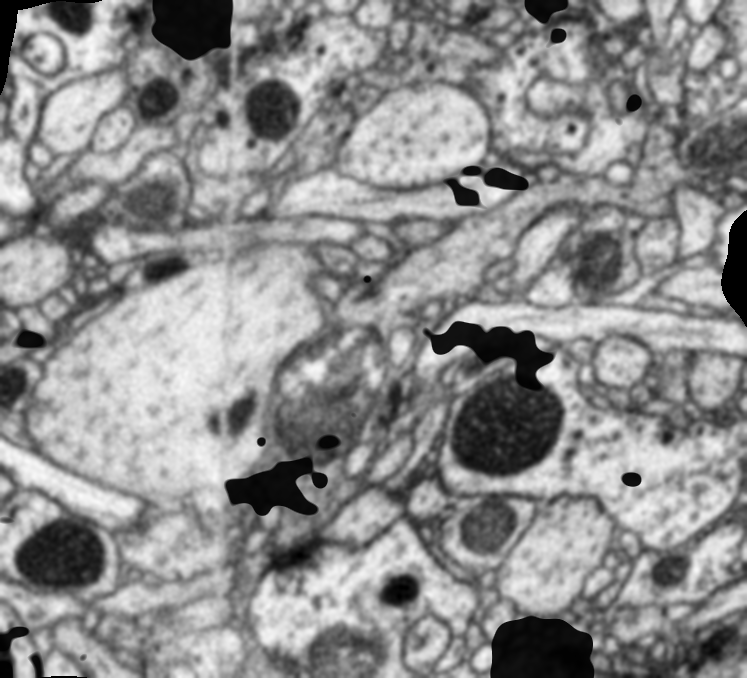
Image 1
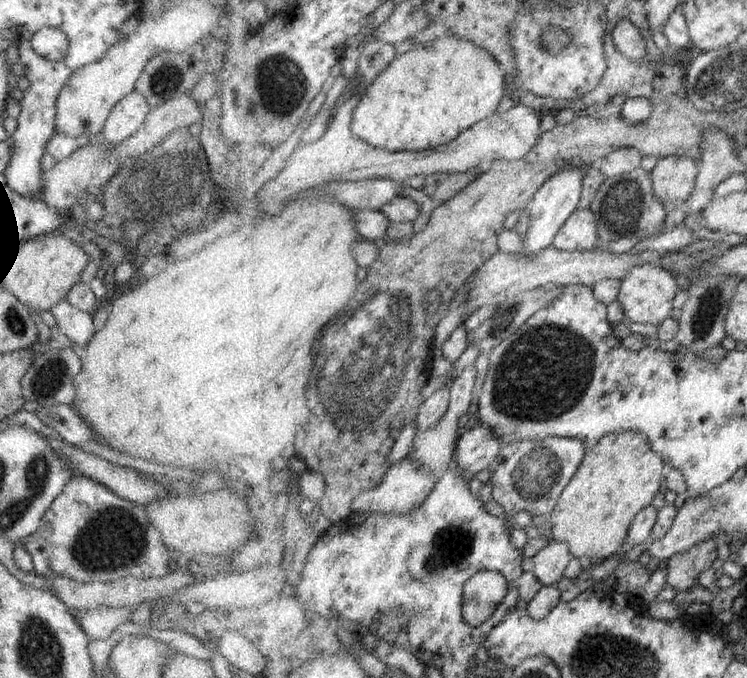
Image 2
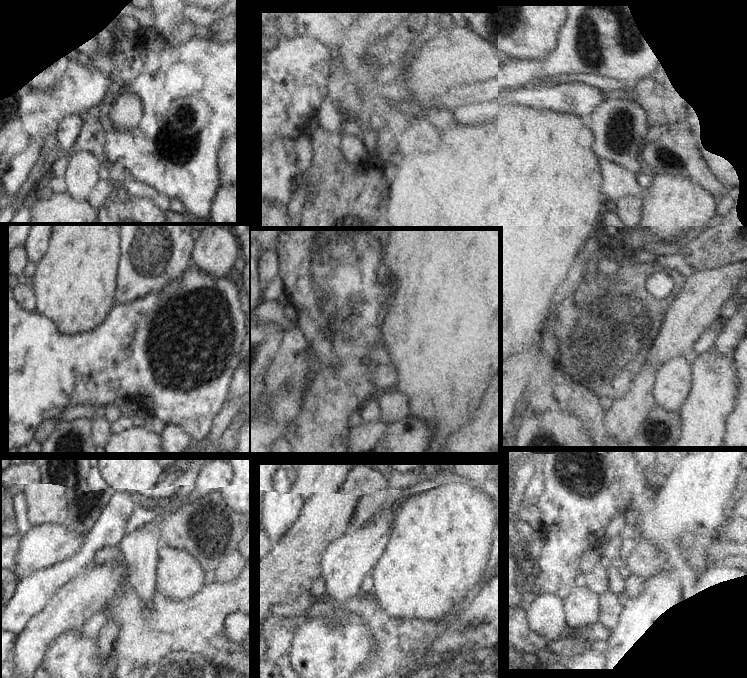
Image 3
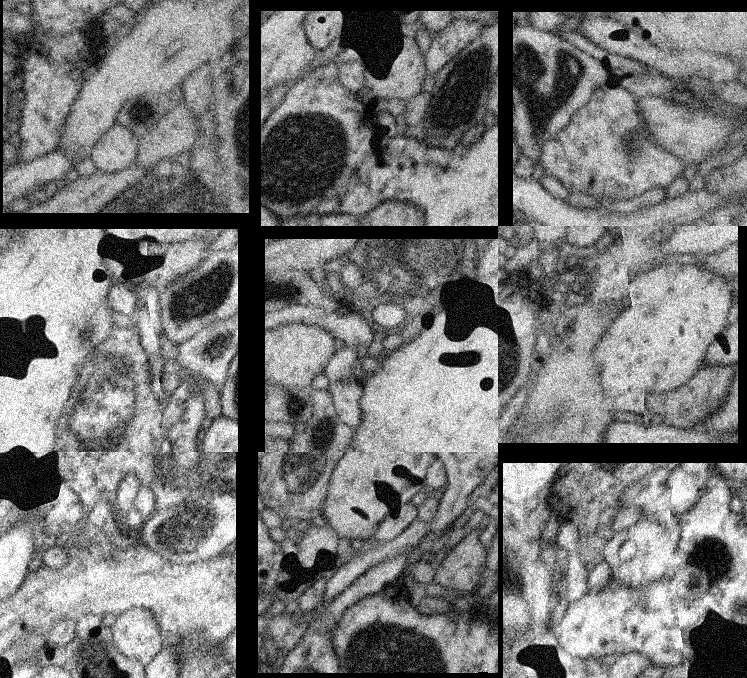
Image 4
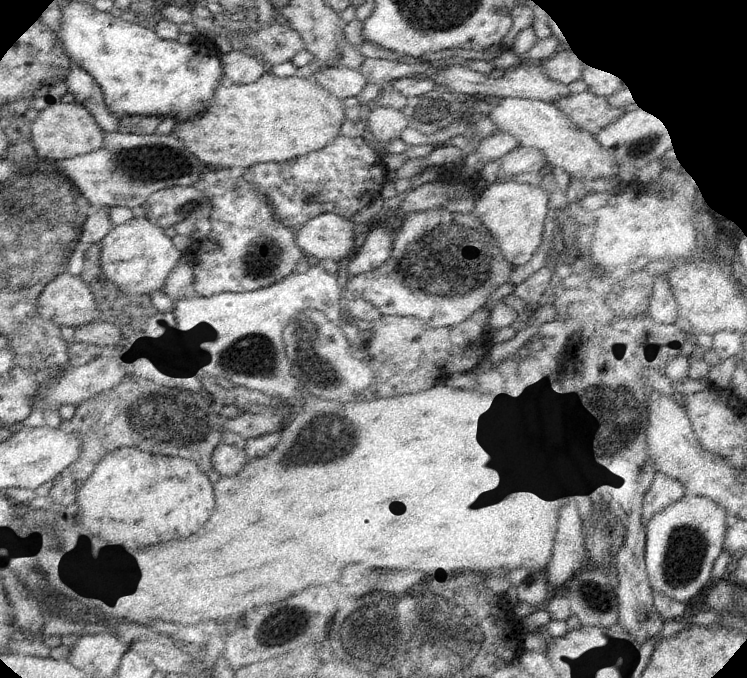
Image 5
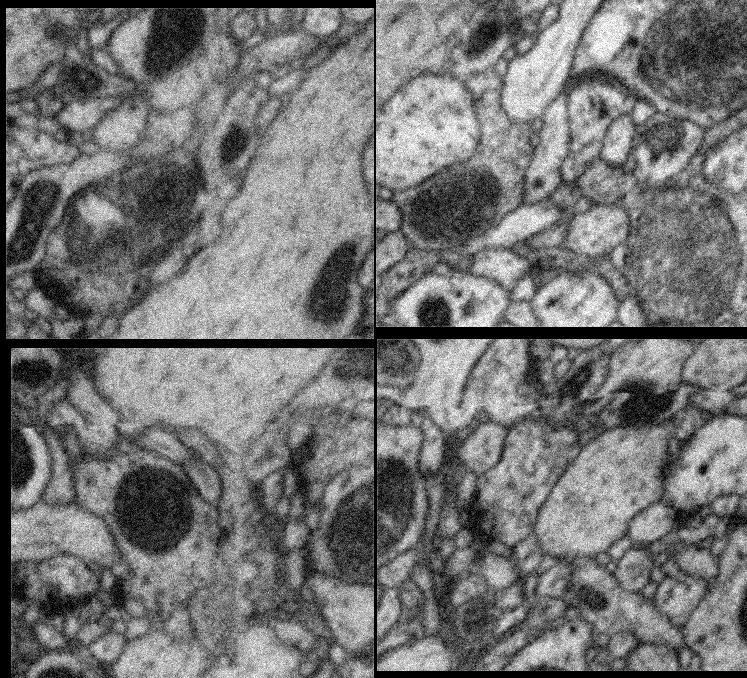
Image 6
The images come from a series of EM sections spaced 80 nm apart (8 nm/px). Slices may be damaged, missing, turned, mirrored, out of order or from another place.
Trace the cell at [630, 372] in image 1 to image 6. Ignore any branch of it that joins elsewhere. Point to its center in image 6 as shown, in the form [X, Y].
[577, 309]

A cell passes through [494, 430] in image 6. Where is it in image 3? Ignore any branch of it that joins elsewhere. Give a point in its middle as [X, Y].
[214, 252]

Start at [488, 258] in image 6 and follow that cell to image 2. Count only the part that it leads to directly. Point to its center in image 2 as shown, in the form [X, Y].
[580, 233]

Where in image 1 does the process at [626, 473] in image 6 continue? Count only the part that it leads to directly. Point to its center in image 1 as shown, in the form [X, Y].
[547, 573]

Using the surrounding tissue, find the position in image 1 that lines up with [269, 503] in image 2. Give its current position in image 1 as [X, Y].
[222, 529]

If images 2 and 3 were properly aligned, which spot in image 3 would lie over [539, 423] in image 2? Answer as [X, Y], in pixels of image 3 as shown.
[172, 292]

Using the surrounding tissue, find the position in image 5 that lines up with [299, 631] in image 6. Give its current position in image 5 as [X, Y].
[573, 230]

